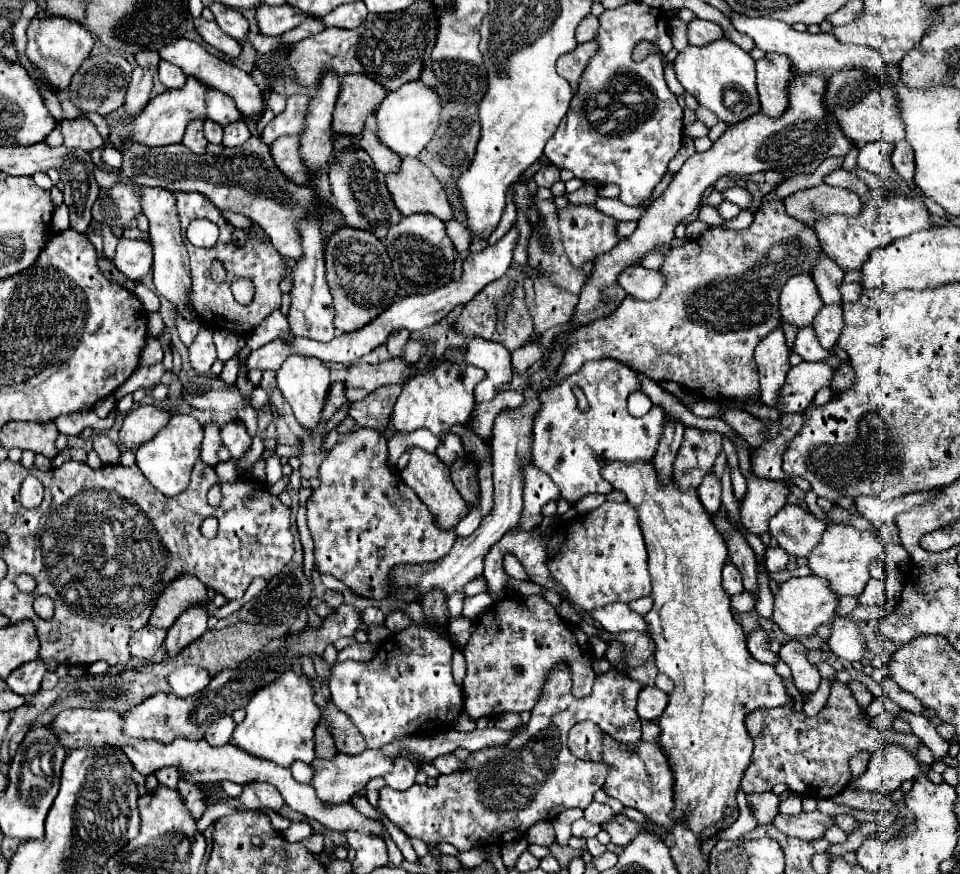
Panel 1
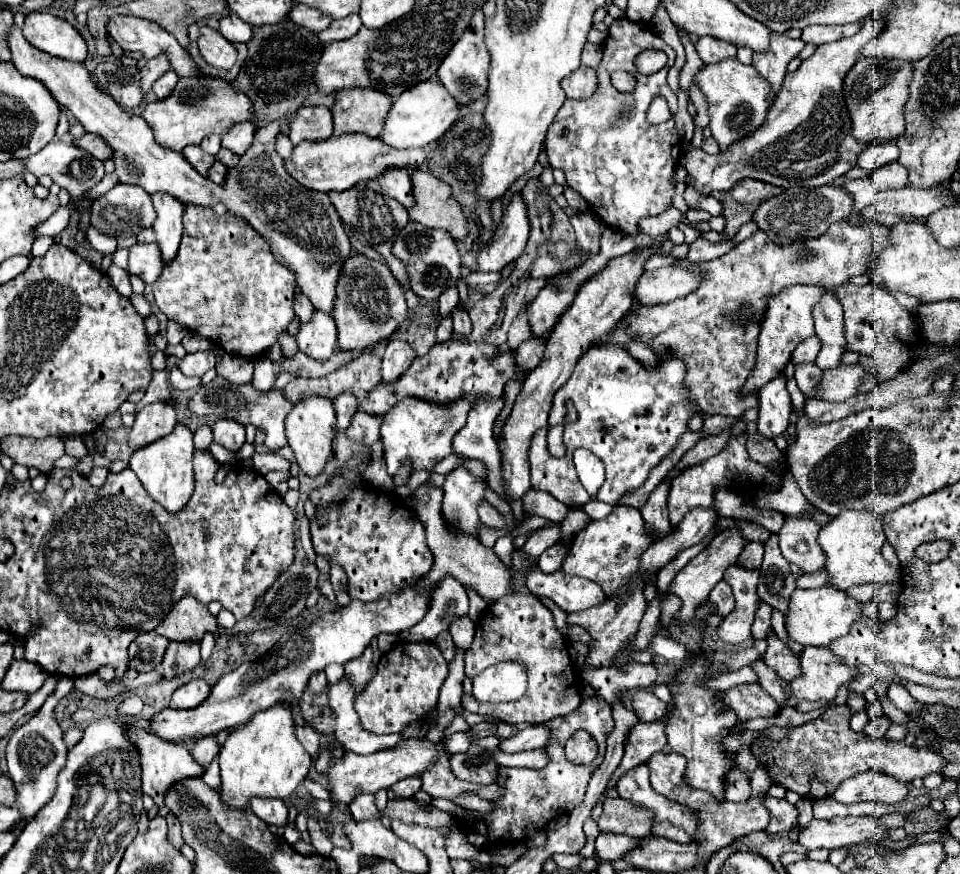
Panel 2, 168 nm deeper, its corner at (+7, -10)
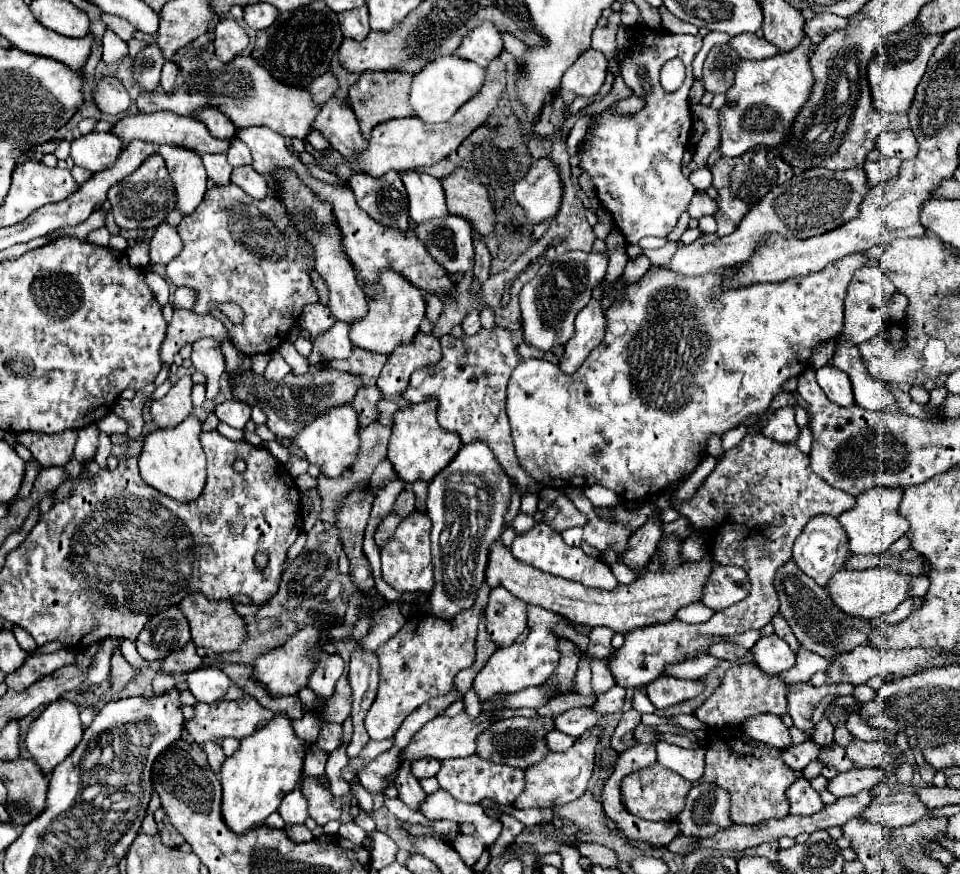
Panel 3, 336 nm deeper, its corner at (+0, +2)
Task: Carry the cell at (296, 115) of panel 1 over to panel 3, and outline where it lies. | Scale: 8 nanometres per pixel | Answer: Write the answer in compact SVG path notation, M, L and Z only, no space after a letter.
M334 96L322 104L320 114L312 122L312 130L320 132L330 146L342 152L346 158L352 158L354 152L366 146L352 108L346 104L346 100Z

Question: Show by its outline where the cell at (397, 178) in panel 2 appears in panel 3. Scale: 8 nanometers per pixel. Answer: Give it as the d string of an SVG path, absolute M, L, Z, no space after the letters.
M414 170L400 174L410 202L410 218L418 224L428 218L444 218L448 216L444 190L440 180L430 174L420 174Z

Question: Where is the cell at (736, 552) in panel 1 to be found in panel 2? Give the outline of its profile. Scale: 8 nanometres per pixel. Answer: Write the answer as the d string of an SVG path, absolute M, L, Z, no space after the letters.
M765 602L759 604L759 610L755 614L755 622L753 622L753 638L755 640L767 640L767 636L773 632L771 626L771 606L767 606Z

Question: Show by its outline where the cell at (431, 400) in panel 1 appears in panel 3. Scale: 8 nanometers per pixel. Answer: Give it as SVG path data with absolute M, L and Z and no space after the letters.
M428 398L420 404L410 404L406 408L400 408L394 414L394 426L392 426L392 438L388 444L388 460L392 462L396 474L404 482L414 480L432 480L448 462L458 454L460 450L460 436L452 434L450 430L444 430L436 420L438 402Z

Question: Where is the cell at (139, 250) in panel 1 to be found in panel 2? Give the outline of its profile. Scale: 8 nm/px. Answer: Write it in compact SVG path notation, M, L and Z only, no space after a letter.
M135 244L129 250L129 274L137 274L145 284L153 284L165 262L161 262L161 250L157 244Z

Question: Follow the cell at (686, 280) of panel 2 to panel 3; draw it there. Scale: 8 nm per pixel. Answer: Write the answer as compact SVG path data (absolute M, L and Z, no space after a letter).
M812 168L802 172L802 176L794 176L792 180L774 186L746 216L744 222L730 234L730 236L716 236L716 234L702 234L688 246L680 246L672 256L668 270L682 274L682 276L704 276L716 268L728 268L742 264L752 250L758 246L760 238L768 232L778 232L784 238L810 238L820 236L828 230L842 226L844 222L856 218L858 206L864 200L866 192L870 190L868 178L864 176L862 168L850 170L826 170L826 168Z

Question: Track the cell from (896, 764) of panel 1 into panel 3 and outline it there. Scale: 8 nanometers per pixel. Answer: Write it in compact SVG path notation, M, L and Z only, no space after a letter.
M852 768L850 772L844 772L832 778L828 782L828 790L836 798L854 796L862 790L872 790L882 780L886 780L886 774L880 768Z

